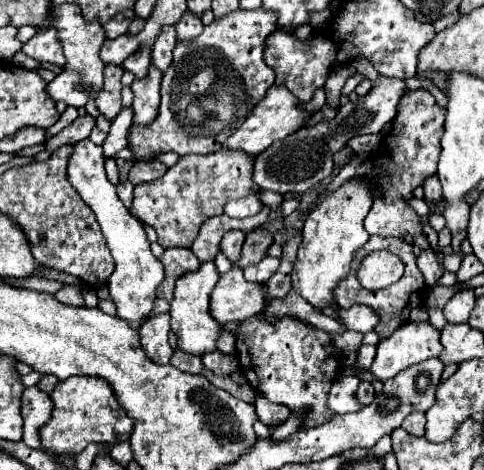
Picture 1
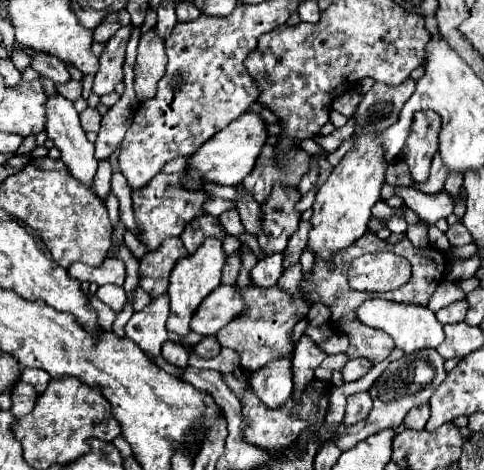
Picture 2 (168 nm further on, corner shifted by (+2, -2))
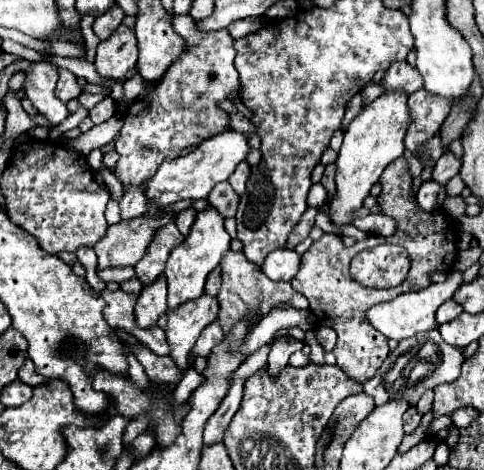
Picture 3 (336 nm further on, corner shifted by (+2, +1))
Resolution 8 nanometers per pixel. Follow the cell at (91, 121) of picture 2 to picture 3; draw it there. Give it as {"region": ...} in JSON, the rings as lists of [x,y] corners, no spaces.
{"region":[[[108,96],[108,98],[104,98],[100,104],[96,104],[92,110],[90,110],[90,120],[94,122],[94,124],[102,124],[102,122],[106,122],[106,120],[110,120],[112,116],[114,116],[114,102],[112,102],[112,98]]]}

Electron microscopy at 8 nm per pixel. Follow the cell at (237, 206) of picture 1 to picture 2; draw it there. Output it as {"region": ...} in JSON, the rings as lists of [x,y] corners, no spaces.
{"region":[[[210,197],[210,201],[206,201],[206,205],[204,205],[204,211],[206,211],[208,215],[218,217],[220,213],[224,213],[224,211],[228,211],[228,209],[232,209],[232,207],[236,207],[234,201],[224,201],[224,199],[220,199],[220,197]]]}

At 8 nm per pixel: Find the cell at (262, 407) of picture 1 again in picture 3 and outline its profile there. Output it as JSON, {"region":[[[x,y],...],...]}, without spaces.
{"region":[[[278,338],[274,342],[270,354],[268,354],[268,368],[266,368],[268,370],[268,376],[270,378],[278,378],[280,370],[288,366],[290,354],[296,352],[296,350],[302,350],[302,346],[304,346],[304,342],[300,342],[300,340],[284,340],[284,338]]]}

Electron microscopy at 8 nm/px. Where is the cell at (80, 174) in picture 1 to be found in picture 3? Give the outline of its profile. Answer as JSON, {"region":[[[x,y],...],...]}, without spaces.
{"region":[[[34,62],[26,74],[28,74],[24,82],[26,98],[38,108],[38,112],[52,126],[58,126],[64,118],[68,118],[68,108],[54,94],[58,82],[56,66],[50,62]]]}

